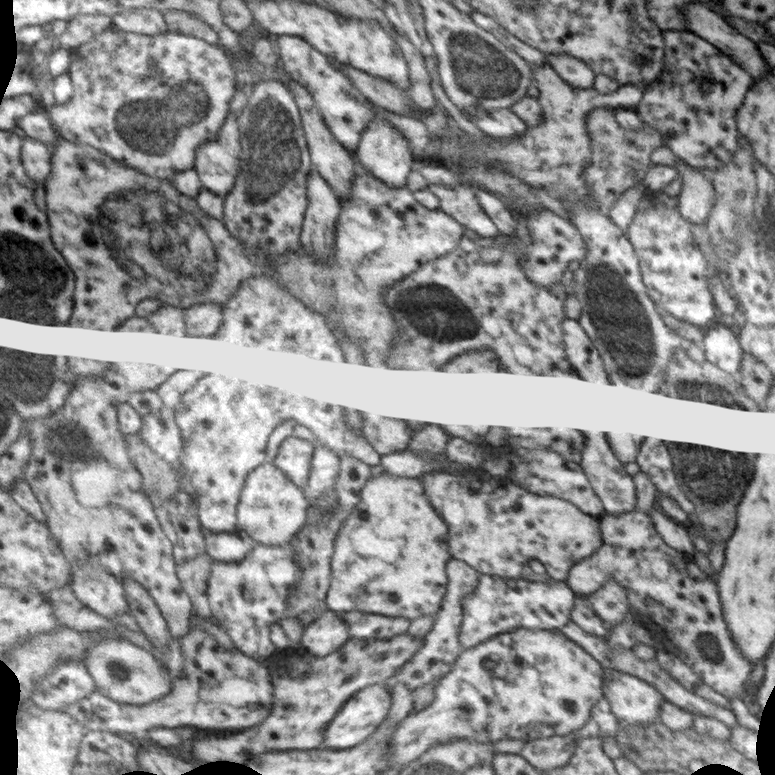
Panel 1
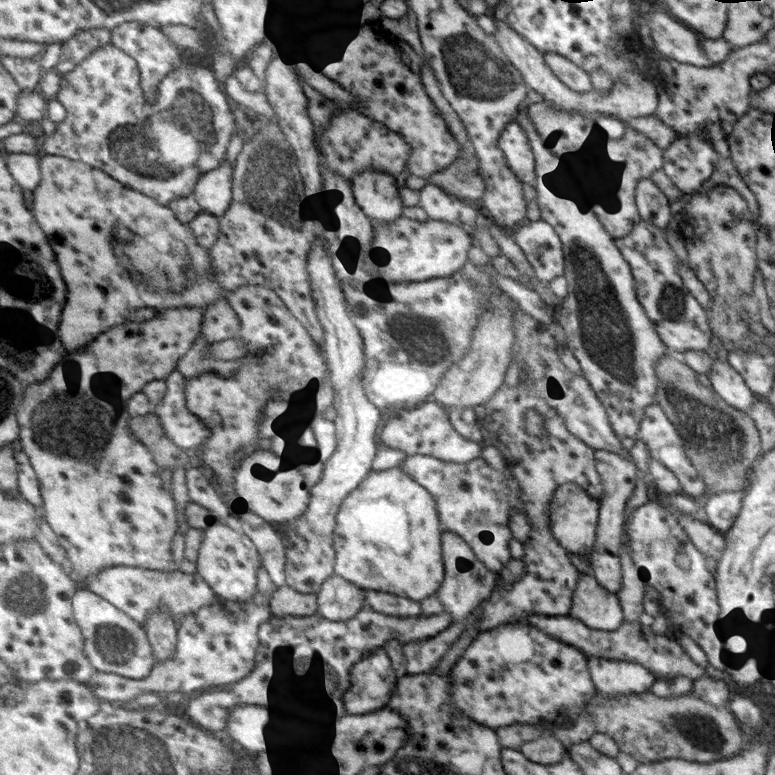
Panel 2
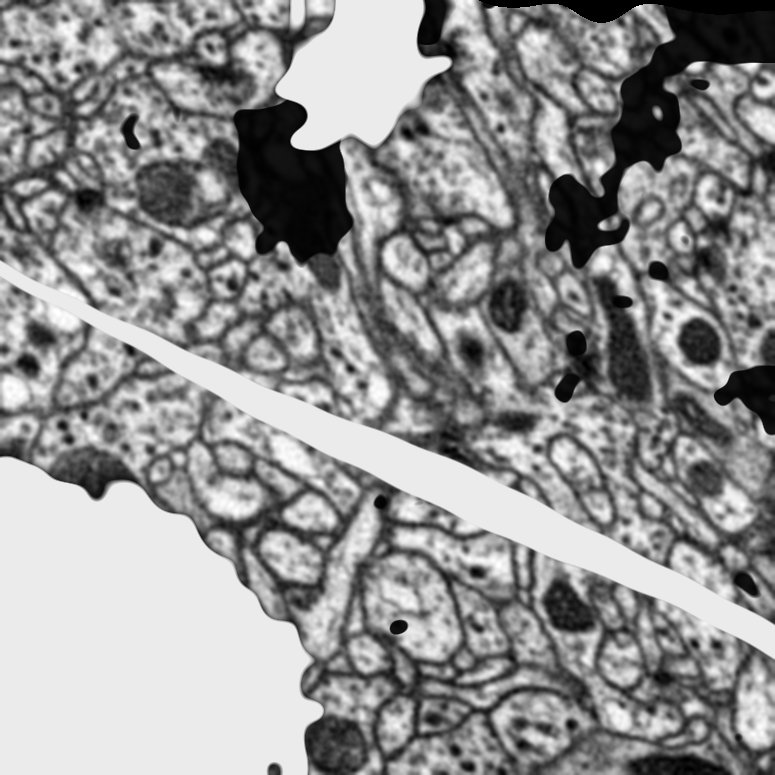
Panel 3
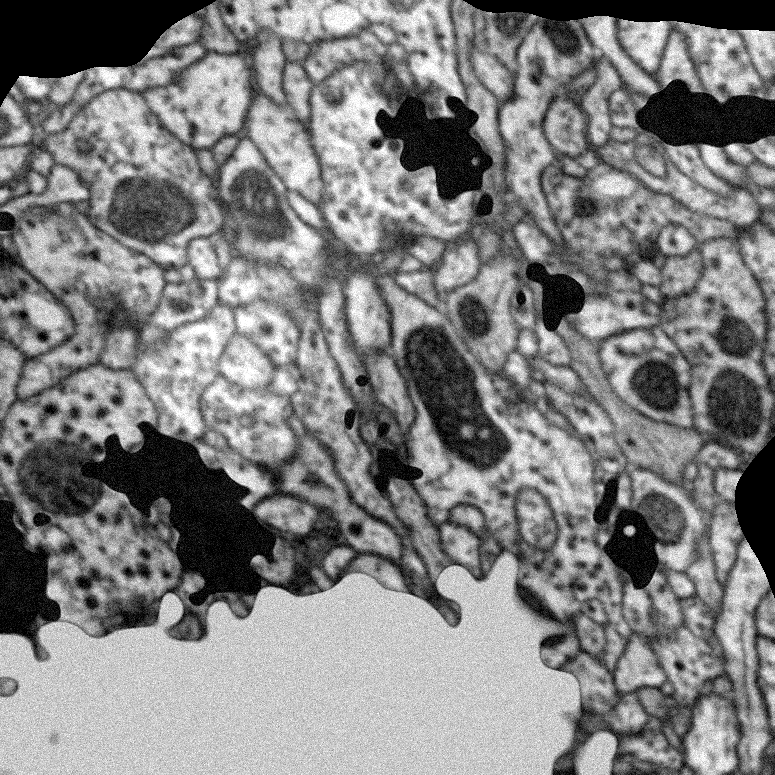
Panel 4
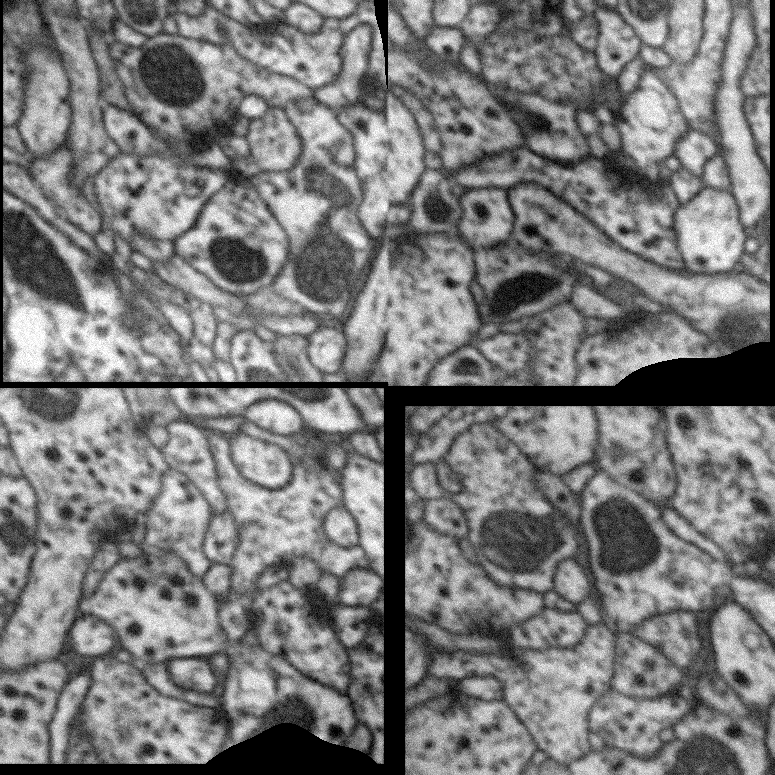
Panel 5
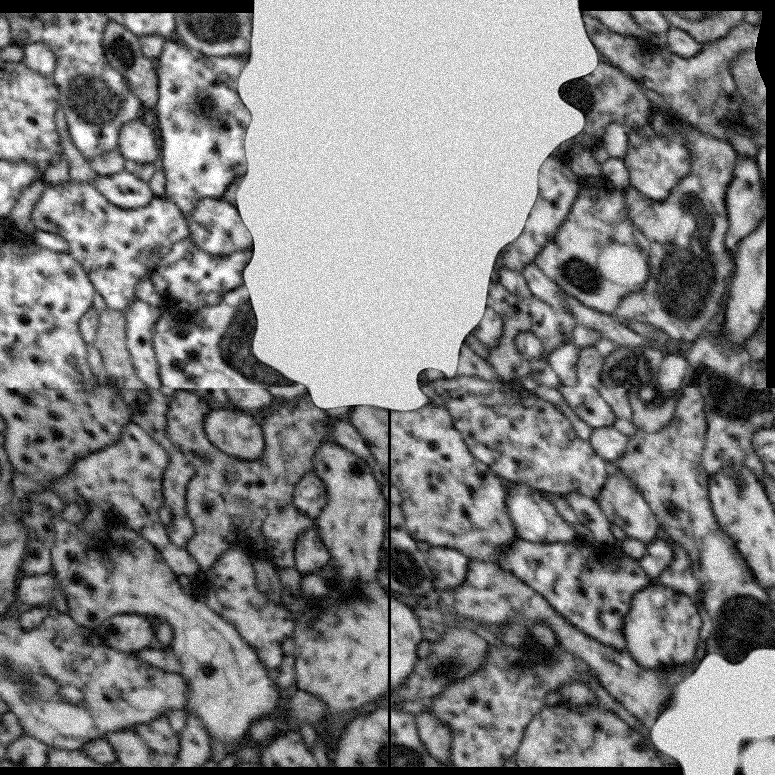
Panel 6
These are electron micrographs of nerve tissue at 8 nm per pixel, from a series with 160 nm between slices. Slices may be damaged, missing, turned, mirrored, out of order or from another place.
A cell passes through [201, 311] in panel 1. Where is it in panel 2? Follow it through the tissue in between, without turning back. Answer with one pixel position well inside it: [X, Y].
[222, 323]

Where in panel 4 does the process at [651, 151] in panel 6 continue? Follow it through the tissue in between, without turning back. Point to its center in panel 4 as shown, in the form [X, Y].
[680, 275]

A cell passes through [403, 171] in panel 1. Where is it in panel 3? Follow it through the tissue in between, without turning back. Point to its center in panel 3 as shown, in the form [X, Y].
[406, 264]

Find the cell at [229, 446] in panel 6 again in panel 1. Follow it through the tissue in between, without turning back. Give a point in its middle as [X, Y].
[272, 511]

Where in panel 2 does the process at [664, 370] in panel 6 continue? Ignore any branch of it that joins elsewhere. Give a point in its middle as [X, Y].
[726, 382]

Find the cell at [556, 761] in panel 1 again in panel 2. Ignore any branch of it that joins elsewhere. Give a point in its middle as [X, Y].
[547, 750]

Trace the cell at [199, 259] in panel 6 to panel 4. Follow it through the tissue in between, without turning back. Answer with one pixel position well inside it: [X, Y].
[254, 420]

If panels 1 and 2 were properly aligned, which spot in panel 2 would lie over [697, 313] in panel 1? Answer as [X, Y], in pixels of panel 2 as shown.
[694, 333]

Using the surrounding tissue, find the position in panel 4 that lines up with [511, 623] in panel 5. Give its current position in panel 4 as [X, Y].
[138, 294]

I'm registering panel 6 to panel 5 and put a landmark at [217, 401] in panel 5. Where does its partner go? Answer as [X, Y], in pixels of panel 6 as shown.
[176, 384]

